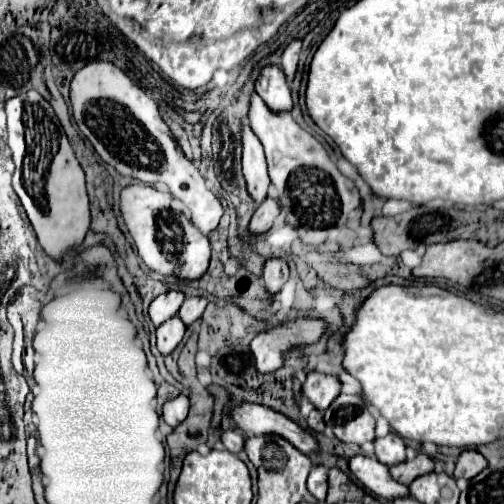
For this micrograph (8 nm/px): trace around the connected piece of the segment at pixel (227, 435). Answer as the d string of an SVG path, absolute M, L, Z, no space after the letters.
M226 430L220 434L220 440L224 444L224 448L232 454L238 454L242 448L244 448L244 438L238 436L234 430Z

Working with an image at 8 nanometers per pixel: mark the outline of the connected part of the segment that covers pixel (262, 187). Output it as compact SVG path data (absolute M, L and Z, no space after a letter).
M242 120L242 166L244 166L244 178L248 184L250 196L262 204L264 196L268 196L270 178L266 172L266 158L264 148L252 128L248 126L248 120Z

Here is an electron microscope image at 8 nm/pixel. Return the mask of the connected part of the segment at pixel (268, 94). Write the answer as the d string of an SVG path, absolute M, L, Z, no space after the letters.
M268 64L256 78L256 92L272 110L292 110L290 88L280 64Z

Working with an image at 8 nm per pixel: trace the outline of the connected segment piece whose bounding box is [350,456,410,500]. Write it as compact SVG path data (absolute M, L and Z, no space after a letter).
M354 456L350 460L350 470L376 496L382 496L382 498L388 498L388 500L396 500L396 498L410 496L410 490L404 484L396 482L390 476L388 466L382 464L382 462L378 462L376 458Z

